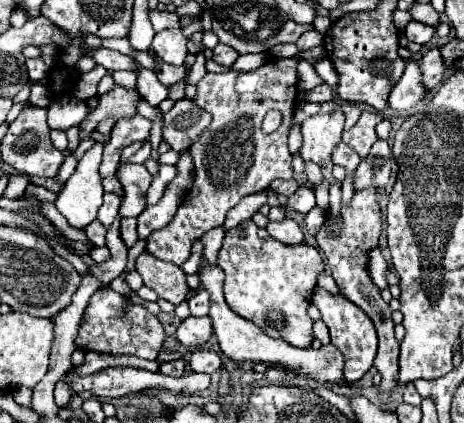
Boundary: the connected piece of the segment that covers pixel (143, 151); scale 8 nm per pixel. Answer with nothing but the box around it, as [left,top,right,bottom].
[120,140,151,164]

